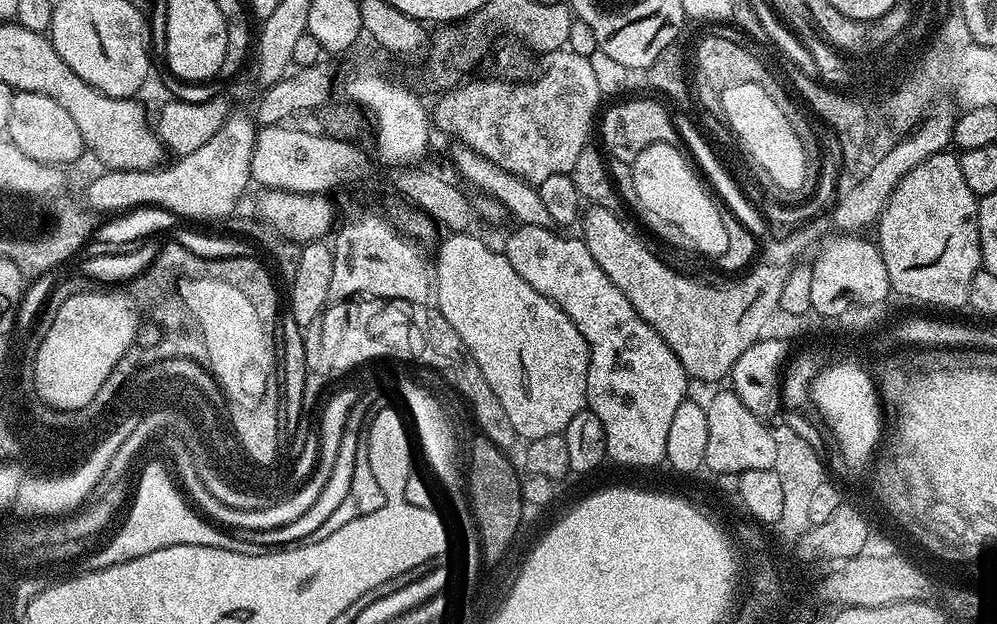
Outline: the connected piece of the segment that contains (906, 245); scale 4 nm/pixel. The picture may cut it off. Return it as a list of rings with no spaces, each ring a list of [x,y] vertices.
[[[945,150],[936,152],[930,158],[926,158],[914,170],[910,170],[897,182],[896,188],[892,191],[892,196],[888,204],[884,207],[884,212],[875,225],[874,235],[875,243],[878,245],[882,254],[882,262],[886,262],[886,274],[888,281],[892,283],[892,292],[895,295],[905,296],[908,300],[917,300],[920,304],[937,304],[940,308],[964,308],[968,302],[968,291],[970,282],[976,272],[981,271],[980,263],[980,235],[978,234],[978,206],[980,205],[978,197],[966,186],[966,178],[962,175],[962,166],[960,165],[959,155],[955,151]]]

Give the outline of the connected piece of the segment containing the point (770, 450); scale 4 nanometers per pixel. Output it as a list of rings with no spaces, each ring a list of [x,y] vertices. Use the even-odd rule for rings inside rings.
[[[716,392],[706,400],[706,458],[704,468],[709,473],[742,473],[746,470],[766,470],[775,466],[775,438],[772,428],[761,417],[755,416],[737,398],[735,392]]]

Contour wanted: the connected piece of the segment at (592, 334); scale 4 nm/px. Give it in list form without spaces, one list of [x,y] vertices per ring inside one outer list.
[[[522,224],[513,227],[513,232],[504,240],[502,251],[504,257],[522,274],[538,293],[550,302],[558,305],[578,326],[582,338],[586,338],[590,350],[590,366],[586,378],[587,407],[598,414],[598,422],[602,422],[602,430],[606,430],[607,459],[617,460],[620,464],[629,464],[632,468],[652,468],[655,464],[663,465],[666,460],[666,438],[670,435],[670,421],[674,418],[678,406],[689,395],[688,371],[678,362],[674,350],[662,342],[662,338],[648,323],[630,306],[630,298],[606,278],[602,266],[594,262],[590,250],[586,250],[583,239],[563,236],[563,231]]]

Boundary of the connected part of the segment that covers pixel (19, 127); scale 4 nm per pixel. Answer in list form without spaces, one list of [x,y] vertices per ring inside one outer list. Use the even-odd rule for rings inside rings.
[[[16,92],[13,95],[6,136],[14,146],[18,146],[18,150],[22,150],[22,154],[43,164],[65,166],[86,152],[82,130],[78,130],[66,106],[41,92]]]

